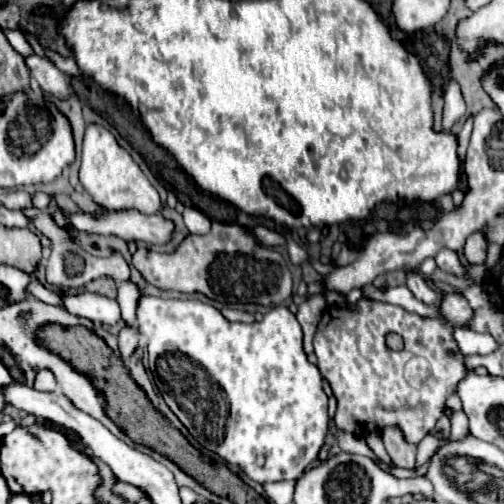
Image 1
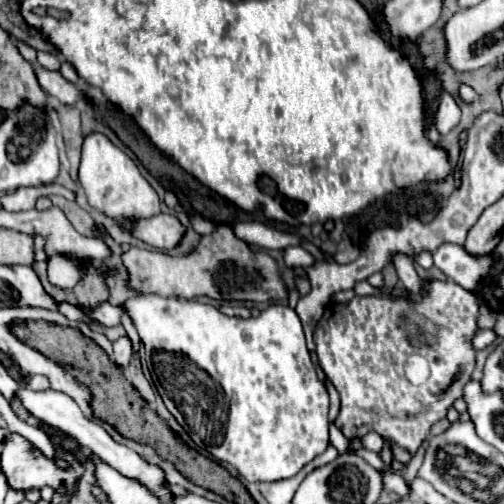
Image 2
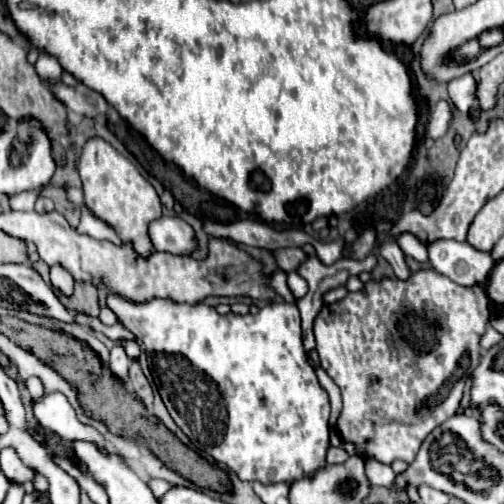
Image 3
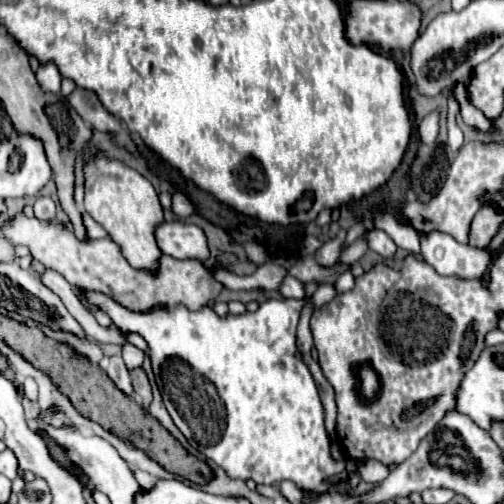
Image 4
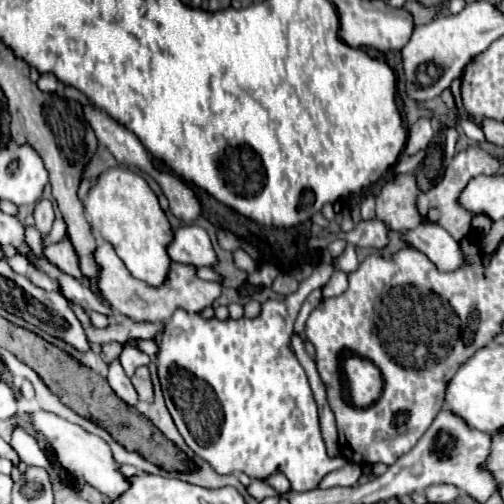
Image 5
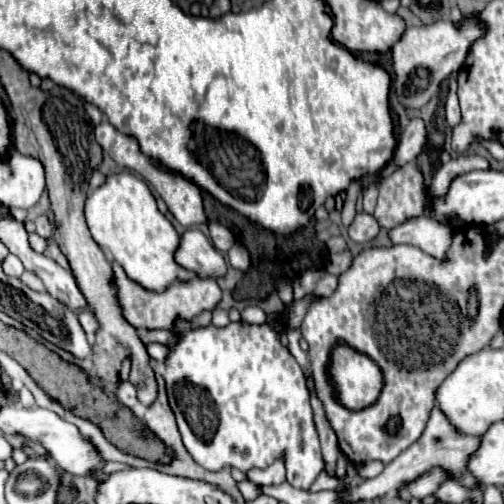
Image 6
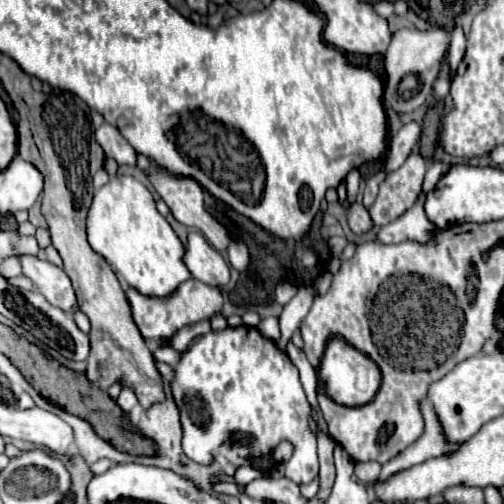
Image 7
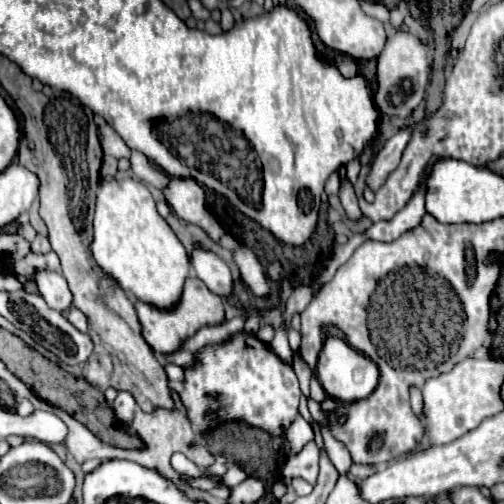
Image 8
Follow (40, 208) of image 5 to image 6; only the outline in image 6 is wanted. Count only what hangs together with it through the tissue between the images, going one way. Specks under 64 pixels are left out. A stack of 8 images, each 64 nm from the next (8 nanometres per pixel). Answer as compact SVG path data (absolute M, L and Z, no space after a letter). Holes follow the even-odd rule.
M38 216L36 218L36 234L40 234L42 238L50 238L52 234L52 222L48 220L48 216Z

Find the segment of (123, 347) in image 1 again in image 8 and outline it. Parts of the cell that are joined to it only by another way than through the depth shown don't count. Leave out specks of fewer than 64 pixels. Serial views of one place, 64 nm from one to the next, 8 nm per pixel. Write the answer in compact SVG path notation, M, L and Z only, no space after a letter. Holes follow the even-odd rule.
M118 392L116 400L112 404L112 408L114 408L120 422L130 422L132 420L134 406L136 406L136 400L134 400L134 396L130 392Z

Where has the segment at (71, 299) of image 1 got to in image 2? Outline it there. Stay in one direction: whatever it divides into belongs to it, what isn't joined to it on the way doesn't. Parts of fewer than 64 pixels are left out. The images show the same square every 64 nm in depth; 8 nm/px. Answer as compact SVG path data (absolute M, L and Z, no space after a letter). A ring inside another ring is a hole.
M102 302L94 308L82 308L88 318L94 322L100 322L102 326L116 326L120 324L120 306L114 306L110 302Z

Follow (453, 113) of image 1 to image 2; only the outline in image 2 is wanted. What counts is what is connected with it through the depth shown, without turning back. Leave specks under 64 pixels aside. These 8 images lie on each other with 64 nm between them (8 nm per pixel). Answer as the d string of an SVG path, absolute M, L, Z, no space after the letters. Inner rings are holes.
M442 92L440 104L438 104L438 122L436 122L436 128L440 130L440 134L450 132L460 122L460 116L462 116L462 110L458 100L452 94Z

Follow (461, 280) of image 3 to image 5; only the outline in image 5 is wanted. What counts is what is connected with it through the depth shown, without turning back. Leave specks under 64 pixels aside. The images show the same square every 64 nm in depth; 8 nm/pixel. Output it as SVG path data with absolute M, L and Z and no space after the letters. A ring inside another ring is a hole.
M420 222L414 230L406 230L402 240L420 250L440 272L454 272L468 260L460 244L438 224Z

